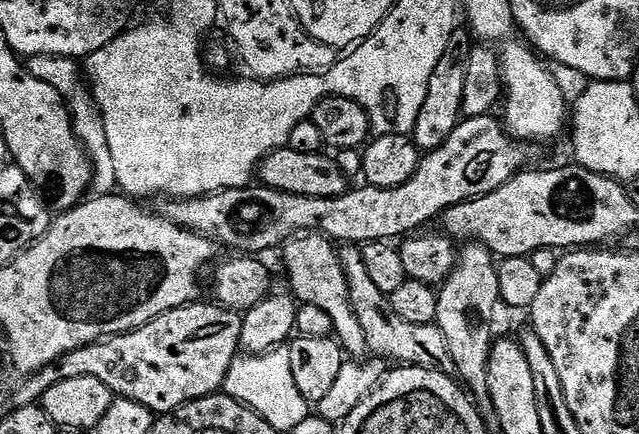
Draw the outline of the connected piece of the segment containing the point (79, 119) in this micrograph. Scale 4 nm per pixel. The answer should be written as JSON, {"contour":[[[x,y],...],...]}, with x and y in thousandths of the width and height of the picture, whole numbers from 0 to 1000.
{"contour":[[[50,129],[39,141],[39,152],[50,171],[50,180],[63,180],[63,189],[75,189],[75,198],[86,203],[110,253],[110,279],[119,318],[125,318],[125,327],[141,357],[141,380],[147,387],[139,449],[142,454],[180,449],[185,412],[182,410],[182,380],[175,373],[175,346],[169,336],[169,309],[163,302],[163,272],[124,150],[99,129]]]}

